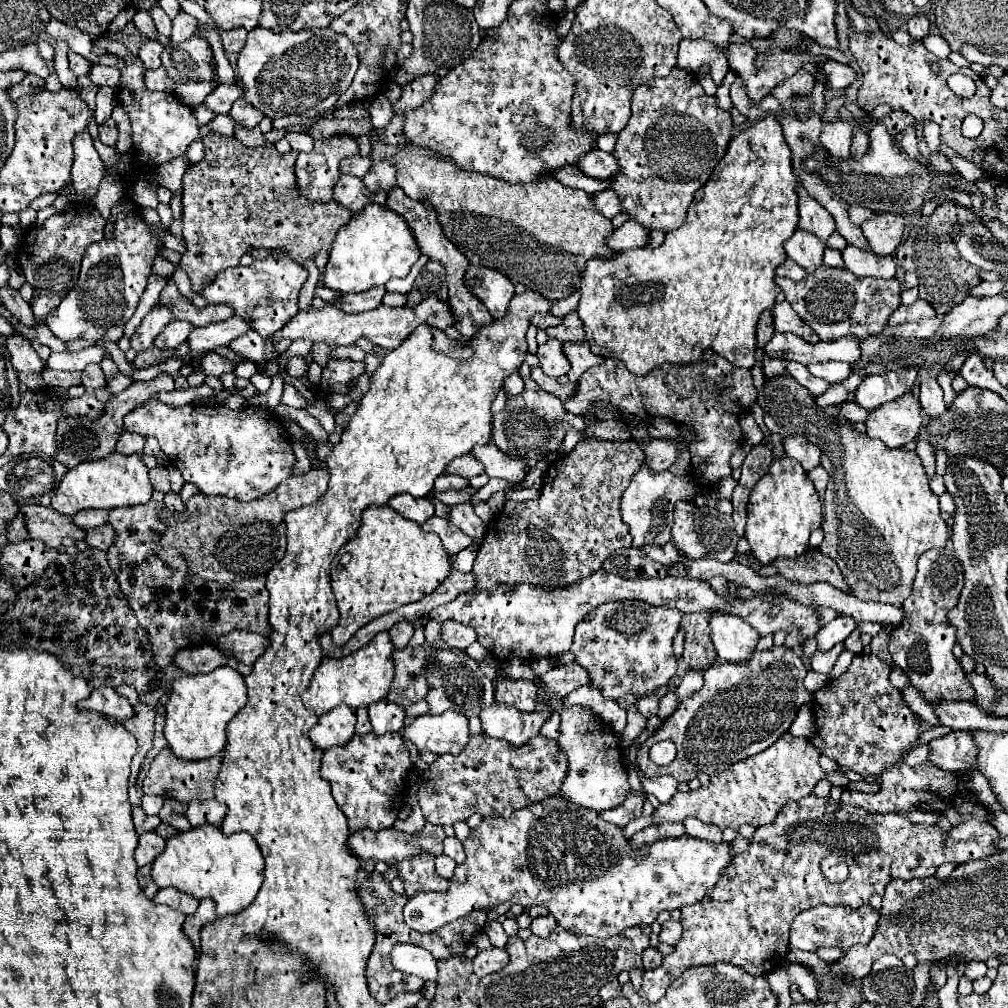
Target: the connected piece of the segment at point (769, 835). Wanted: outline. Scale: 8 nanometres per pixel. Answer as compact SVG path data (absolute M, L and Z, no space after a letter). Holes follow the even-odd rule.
M814 794L796 800L794 804L786 804L786 808L782 808L780 816L774 822L756 828L746 852L736 854L730 860L730 864L724 870L724 876L720 876L712 892L708 892L698 904L682 908L680 924L684 926L684 934L676 944L674 952L662 960L660 968L644 972L640 996L648 1002L658 1002L664 996L670 982L682 976L684 970L716 962L728 962L744 968L752 976L762 976L786 960L790 924L798 912L818 904L828 906L842 904L848 908L860 908L862 904L868 904L872 894L884 896L884 888L896 878L902 880L928 878L934 876L936 868L946 862L964 864L998 852L996 848L998 836L1000 836L998 830L990 822L982 820L966 820L944 832L940 830L940 826L912 824L900 814L870 814L864 808L848 806L832 798L818 798ZM828 854L838 854L848 860L850 876L846 882L828 884L824 880L820 872L820 860Z

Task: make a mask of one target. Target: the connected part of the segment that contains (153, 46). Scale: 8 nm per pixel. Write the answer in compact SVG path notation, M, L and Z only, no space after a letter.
M146 40L138 52L140 60L146 64L148 70L154 70L158 68L162 62L160 62L160 52L162 52L162 44L158 40Z

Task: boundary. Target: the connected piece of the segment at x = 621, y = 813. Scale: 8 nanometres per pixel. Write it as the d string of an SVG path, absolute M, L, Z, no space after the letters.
M630 790L630 794L626 796L624 804L620 804L620 806L616 806L616 808L612 808L612 810L606 810L606 812L602 812L600 816L602 816L606 822L618 824L618 826L626 826L630 820L642 816L644 800L646 800L646 794L636 792L636 790Z

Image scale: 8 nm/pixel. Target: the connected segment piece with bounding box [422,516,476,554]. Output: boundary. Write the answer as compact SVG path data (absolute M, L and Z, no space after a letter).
M432 516L428 522L422 524L422 528L438 534L442 538L444 550L448 554L456 554L456 552L460 552L460 550L464 550L468 546L476 546L476 542L470 536L466 536L460 528L456 528L454 524L450 524L448 520L442 520L438 516Z

